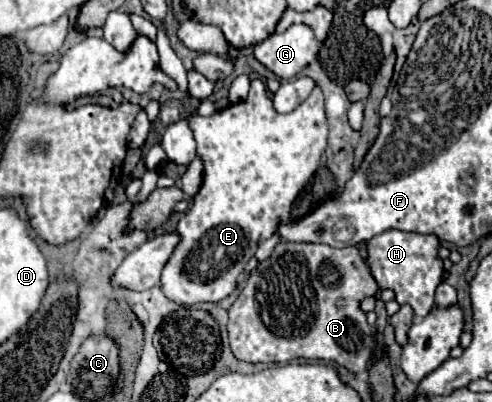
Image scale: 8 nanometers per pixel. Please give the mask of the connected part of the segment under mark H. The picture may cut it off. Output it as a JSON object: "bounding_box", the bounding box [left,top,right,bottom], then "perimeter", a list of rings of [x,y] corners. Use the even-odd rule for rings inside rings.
{"bounding_box":[367,230,443,316],"perimeter":[[[387,230],[369,240],[367,264],[371,266],[371,272],[377,278],[381,290],[391,288],[397,294],[395,300],[399,304],[409,304],[417,316],[427,316],[433,306],[435,288],[443,280],[443,262],[437,258],[437,248],[439,248],[437,236]]]}

